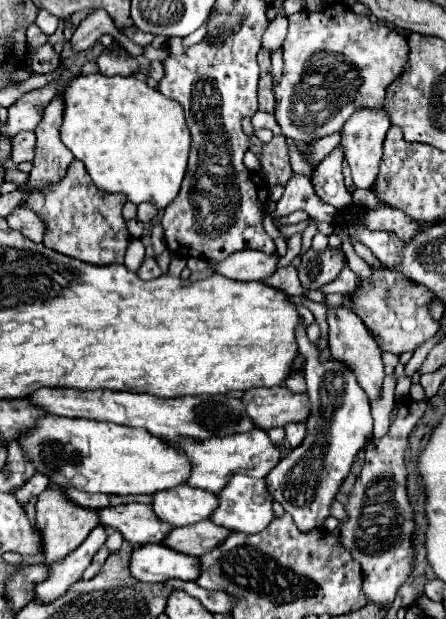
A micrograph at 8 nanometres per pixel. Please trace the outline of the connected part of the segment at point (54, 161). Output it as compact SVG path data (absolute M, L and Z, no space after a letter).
M55 98L47 104L43 120L35 128L37 134L37 148L35 148L35 160L33 170L27 182L27 188L33 190L45 190L51 184L57 184L69 164L73 162L71 150L65 148L65 144L59 138L59 126L63 120L63 100Z

